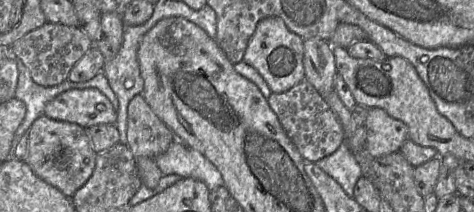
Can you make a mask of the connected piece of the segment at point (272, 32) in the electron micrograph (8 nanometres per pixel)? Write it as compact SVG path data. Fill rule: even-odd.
M270 16L256 25L242 61L260 73L273 93L283 93L305 79L303 57L304 39L290 31L281 18Z

